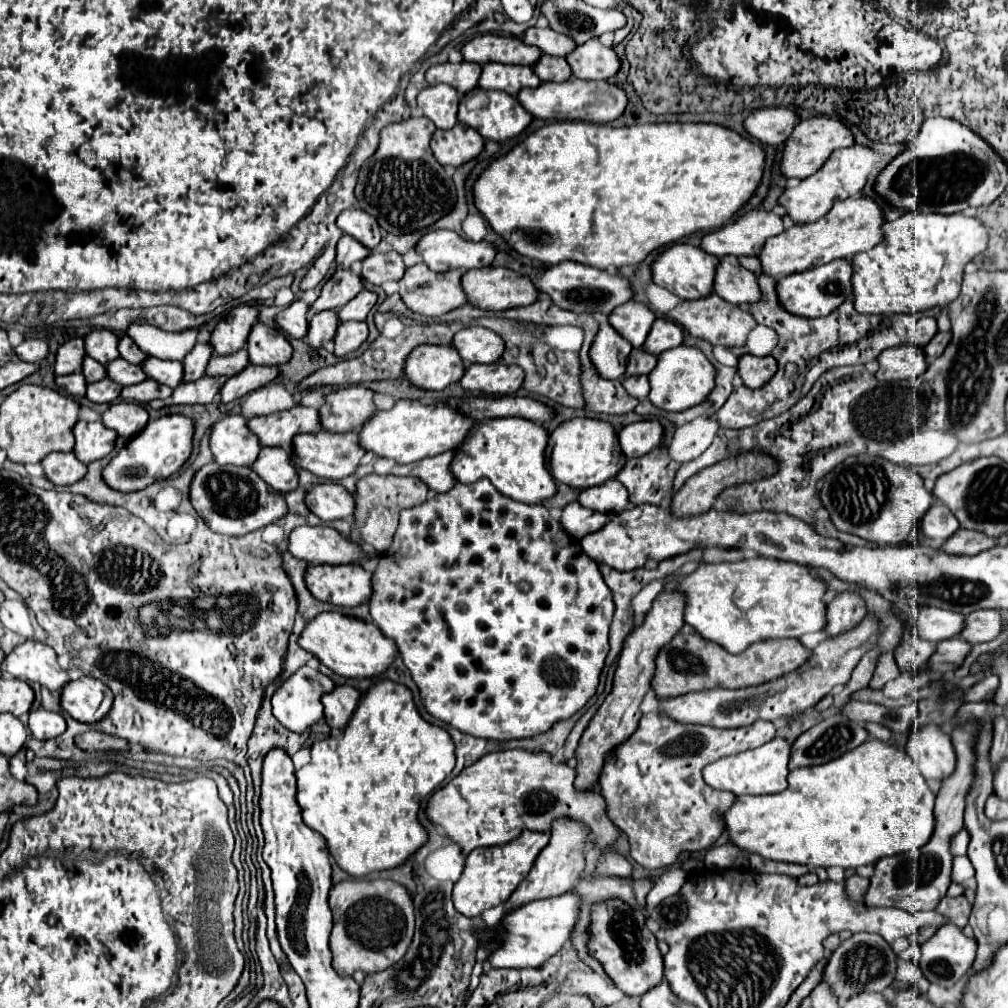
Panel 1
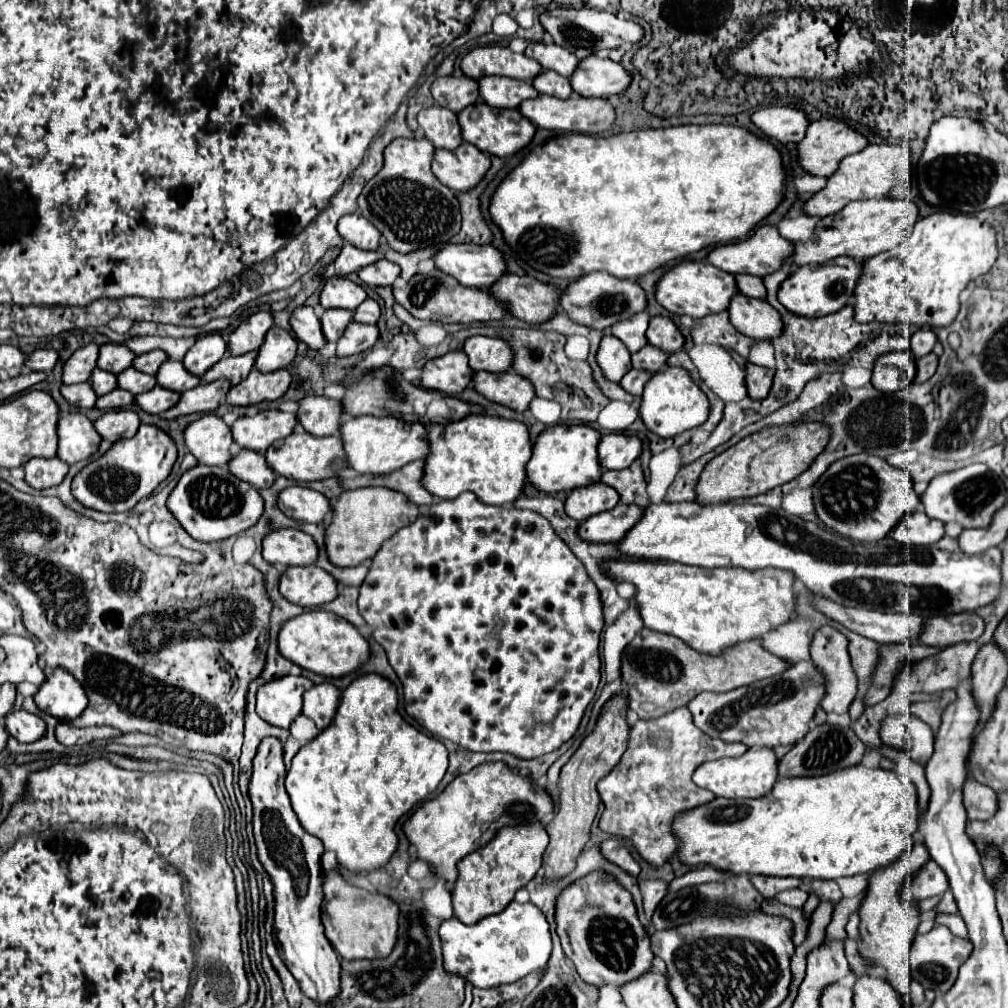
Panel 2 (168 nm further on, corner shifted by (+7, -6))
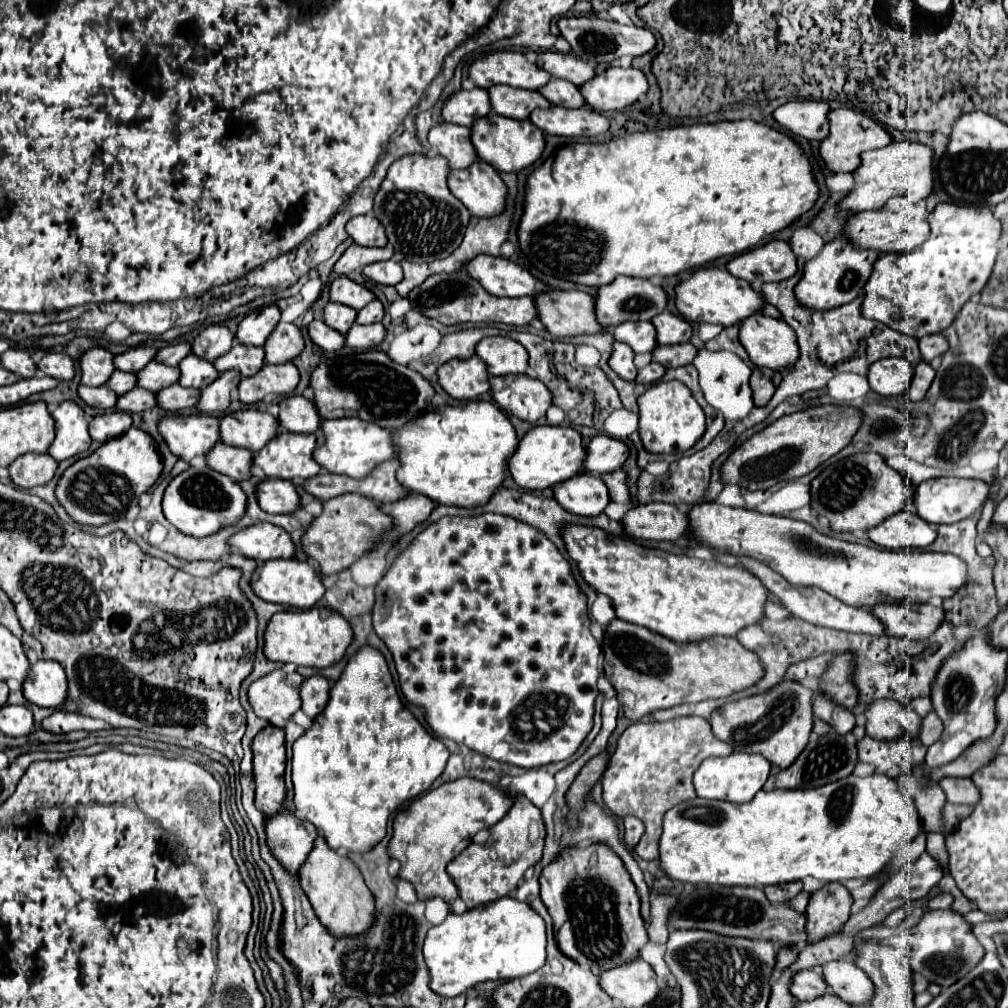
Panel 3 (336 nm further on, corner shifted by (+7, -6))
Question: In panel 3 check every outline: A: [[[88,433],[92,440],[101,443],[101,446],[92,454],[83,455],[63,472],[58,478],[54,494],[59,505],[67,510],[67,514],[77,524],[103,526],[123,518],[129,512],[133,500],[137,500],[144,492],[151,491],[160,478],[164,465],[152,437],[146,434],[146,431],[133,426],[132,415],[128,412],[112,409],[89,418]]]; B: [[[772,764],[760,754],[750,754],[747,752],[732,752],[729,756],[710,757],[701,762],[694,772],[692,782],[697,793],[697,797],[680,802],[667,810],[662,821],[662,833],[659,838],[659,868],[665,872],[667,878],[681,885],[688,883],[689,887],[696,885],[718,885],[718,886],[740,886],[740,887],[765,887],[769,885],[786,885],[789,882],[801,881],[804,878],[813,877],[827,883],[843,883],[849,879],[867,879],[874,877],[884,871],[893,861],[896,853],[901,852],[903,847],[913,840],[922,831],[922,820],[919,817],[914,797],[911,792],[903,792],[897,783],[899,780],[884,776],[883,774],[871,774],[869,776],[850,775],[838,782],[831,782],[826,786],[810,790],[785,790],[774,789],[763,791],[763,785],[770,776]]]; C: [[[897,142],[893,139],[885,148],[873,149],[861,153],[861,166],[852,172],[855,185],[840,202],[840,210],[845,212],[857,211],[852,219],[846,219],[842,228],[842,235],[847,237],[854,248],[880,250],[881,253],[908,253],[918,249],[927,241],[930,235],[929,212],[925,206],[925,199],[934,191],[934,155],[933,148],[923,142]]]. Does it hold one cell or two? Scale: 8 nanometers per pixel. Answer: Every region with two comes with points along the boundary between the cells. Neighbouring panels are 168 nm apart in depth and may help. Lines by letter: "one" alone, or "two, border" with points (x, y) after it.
A: two, border (132, 426), (122, 434), (111, 437), (101, 443)
B: two, border (761, 789), (749, 800), (740, 803), (697, 797)
C: two, border (924, 201), (915, 202), (905, 196), (894, 195), (881, 207), (863, 210), (858, 213)

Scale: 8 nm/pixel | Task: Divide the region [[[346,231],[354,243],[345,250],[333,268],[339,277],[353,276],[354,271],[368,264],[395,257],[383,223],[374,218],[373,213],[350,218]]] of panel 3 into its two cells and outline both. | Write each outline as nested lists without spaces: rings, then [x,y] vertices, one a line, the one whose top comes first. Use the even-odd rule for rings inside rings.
[[[373,213],[350,218],[350,221],[347,221],[346,231],[358,246],[383,247],[388,244],[383,223],[374,218]]]
[[[352,243],[342,254],[333,270],[341,276],[353,276],[354,271],[362,269],[374,262],[383,262],[395,257],[393,247],[386,244],[383,247],[363,247]]]

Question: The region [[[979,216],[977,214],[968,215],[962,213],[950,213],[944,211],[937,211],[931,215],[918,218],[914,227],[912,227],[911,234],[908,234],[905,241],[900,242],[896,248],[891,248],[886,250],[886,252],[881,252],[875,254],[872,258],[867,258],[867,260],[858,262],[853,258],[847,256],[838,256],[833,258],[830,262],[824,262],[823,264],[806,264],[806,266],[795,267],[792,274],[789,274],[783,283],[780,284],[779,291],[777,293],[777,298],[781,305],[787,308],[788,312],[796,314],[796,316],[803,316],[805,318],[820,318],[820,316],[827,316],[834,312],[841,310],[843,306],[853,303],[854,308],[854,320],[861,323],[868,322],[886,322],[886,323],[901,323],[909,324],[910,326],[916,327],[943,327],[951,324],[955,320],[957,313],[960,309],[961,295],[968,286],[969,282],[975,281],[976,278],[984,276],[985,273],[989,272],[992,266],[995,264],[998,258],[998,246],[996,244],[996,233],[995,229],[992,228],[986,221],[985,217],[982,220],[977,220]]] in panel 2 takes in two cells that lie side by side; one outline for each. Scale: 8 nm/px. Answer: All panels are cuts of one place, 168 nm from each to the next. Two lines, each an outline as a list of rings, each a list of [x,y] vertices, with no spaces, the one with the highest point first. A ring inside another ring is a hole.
[[[937,211],[927,216],[926,218],[918,218],[914,227],[912,227],[911,234],[908,234],[907,239],[905,239],[903,242],[900,242],[896,248],[891,248],[886,250],[886,252],[875,254],[875,256],[872,258],[867,258],[867,260],[862,261],[861,275],[857,280],[857,285],[854,290],[854,297],[852,300],[854,308],[854,320],[861,323],[901,323],[916,327],[943,327],[951,324],[951,322],[955,320],[957,313],[959,313],[961,295],[968,286],[969,282],[972,280],[975,281],[976,278],[979,278],[980,276],[982,277],[985,275],[985,273],[989,272],[998,258],[998,246],[996,244],[995,229],[989,225],[985,217],[982,217],[982,220],[977,220],[977,218],[979,218],[977,214],[968,215],[944,211]]]
[[[838,256],[823,264],[806,264],[795,267],[780,284],[777,298],[788,312],[805,318],[820,318],[851,304],[857,280],[861,275],[861,262],[847,256]]]

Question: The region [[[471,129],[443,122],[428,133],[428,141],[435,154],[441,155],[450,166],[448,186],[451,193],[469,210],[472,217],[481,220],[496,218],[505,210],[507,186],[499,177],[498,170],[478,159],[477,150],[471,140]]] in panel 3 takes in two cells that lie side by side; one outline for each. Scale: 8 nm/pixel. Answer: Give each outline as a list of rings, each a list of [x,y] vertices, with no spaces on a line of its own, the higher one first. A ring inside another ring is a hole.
[[[443,122],[428,133],[428,141],[435,154],[441,155],[453,170],[470,169],[478,159],[471,140],[471,129]]]
[[[477,159],[470,169],[453,170],[450,169],[448,176],[448,186],[451,193],[460,200],[460,202],[469,210],[472,217],[477,217],[481,220],[496,218],[505,210],[507,200],[507,186],[499,177],[498,170],[493,166]]]

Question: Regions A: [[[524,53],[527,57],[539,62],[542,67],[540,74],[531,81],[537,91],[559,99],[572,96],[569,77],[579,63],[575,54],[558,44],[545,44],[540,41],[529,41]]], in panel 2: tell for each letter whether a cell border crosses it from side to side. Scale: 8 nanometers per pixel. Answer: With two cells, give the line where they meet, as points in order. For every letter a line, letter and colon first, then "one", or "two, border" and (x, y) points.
A: two, border (542, 69), (550, 69), (568, 77)

